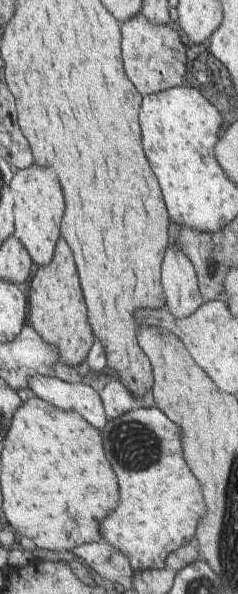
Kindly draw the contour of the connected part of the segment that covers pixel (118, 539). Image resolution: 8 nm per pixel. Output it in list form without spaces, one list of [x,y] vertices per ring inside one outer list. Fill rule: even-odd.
[[[138,406],[100,430],[106,461],[118,478],[120,500],[99,522],[99,534],[126,556],[133,572],[164,569],[168,554],[190,543],[204,514],[201,487],[185,464],[179,429],[158,408]]]

